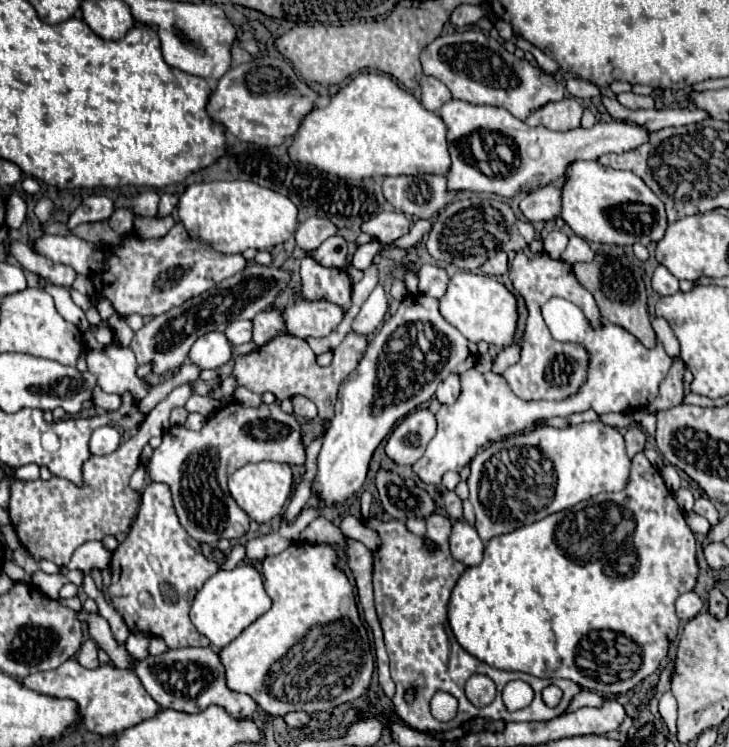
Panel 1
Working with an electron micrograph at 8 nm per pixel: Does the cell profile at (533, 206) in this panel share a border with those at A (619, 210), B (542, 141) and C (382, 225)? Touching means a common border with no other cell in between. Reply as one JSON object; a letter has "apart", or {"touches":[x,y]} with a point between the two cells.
{"A":{"touches":[561,199]},"B":{"touches":[538,187]},"C":"apart"}

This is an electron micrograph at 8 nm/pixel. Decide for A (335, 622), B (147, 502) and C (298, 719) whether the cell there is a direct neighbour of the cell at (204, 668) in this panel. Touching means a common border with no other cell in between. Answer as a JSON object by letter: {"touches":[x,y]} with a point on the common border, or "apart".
{"A":{"touches":[230,688]},"B":{"touches":[189,646]},"C":"apart"}

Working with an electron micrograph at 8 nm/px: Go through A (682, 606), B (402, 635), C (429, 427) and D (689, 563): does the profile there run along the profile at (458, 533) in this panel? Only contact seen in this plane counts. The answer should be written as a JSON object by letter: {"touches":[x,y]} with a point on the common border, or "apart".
{"A":"apart","B":{"touches":[449,547]},"C":"apart","D":{"touches":[482,559]}}

